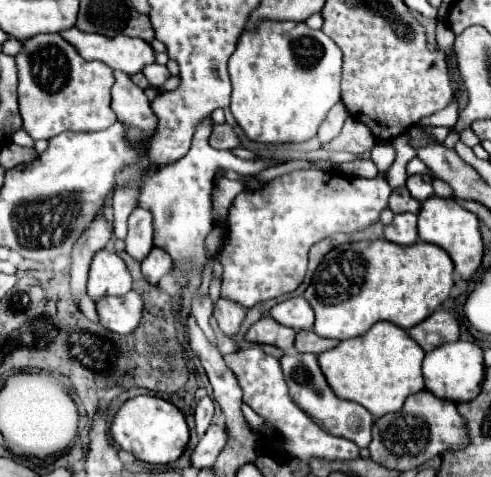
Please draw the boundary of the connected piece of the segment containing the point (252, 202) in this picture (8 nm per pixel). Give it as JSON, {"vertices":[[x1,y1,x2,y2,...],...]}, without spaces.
{"vertices":[[376,146,372,160,382,176,346,178,338,172,298,170,270,180,258,192,240,192,228,212,230,242,218,256,224,268,220,296,250,310,258,302,294,292,306,276,308,248,316,240,338,232,364,230,380,218,392,192,384,176,395,158,392,146]]}

